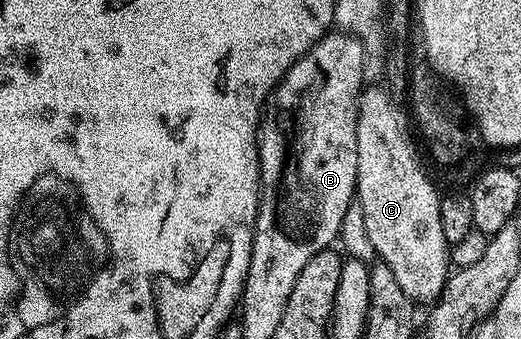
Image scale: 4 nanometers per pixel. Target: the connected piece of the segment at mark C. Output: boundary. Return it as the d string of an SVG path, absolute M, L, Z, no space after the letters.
M365 89L360 95L356 111L356 131L358 132L358 176L356 177L355 201L362 212L362 220L366 224L366 236L370 236L370 244L374 244L376 258L386 263L390 272L394 272L402 292L412 299L413 303L435 303L450 273L450 244L446 236L442 236L442 220L440 219L441 195L436 194L430 179L424 175L420 167L420 158L416 155L417 143L410 133L406 122L405 111L396 107L396 102L384 90Z

